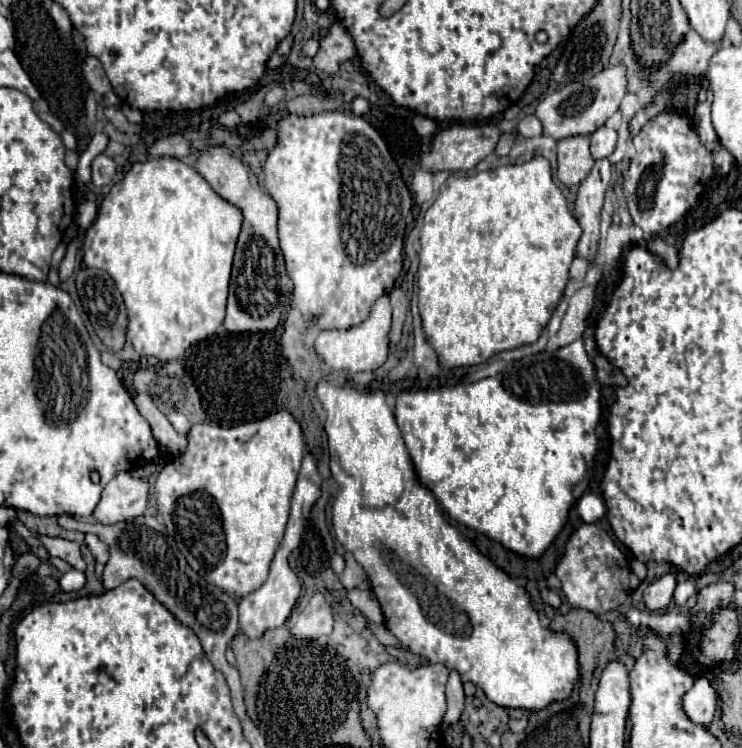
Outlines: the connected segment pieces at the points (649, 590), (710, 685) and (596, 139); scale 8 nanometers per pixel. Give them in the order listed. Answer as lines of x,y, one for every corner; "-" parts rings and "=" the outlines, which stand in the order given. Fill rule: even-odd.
664,574
664,576
652,580
652,582
646,584
646,588
644,588
644,596
642,596
642,598
644,598
644,604
646,604
650,610
654,610
654,612
664,610
664,608
670,604
670,600
672,600
674,588
676,588
676,578
674,578
674,574
=
700,676
690,692
686,692
682,702
686,714
692,718
692,722
710,726
716,706
718,706
718,690
714,686
714,678
=
598,128
594,134
590,134
590,152
596,160
608,158
616,148
616,130
612,128

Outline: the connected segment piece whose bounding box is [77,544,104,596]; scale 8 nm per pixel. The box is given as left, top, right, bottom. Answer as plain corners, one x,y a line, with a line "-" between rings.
82,544
81,553
84,561
86,562
86,585
79,591
77,594
79,596
87,596
87,595
99,595
104,592
104,588
102,588
102,584
96,580
95,576
95,560
88,550
88,548

